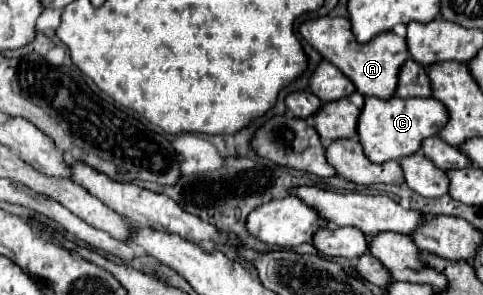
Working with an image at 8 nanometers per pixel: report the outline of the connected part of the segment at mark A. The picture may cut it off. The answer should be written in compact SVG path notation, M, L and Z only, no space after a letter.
M324 16L306 20L300 26L300 34L312 48L316 48L328 62L332 62L336 68L340 68L354 84L356 90L362 96L374 96L380 100L388 100L396 96L396 80L400 74L400 68L408 60L408 46L406 38L396 36L394 32L384 32L376 36L376 40L370 40L368 44L358 44L352 36L352 26L348 18L340 16Z

